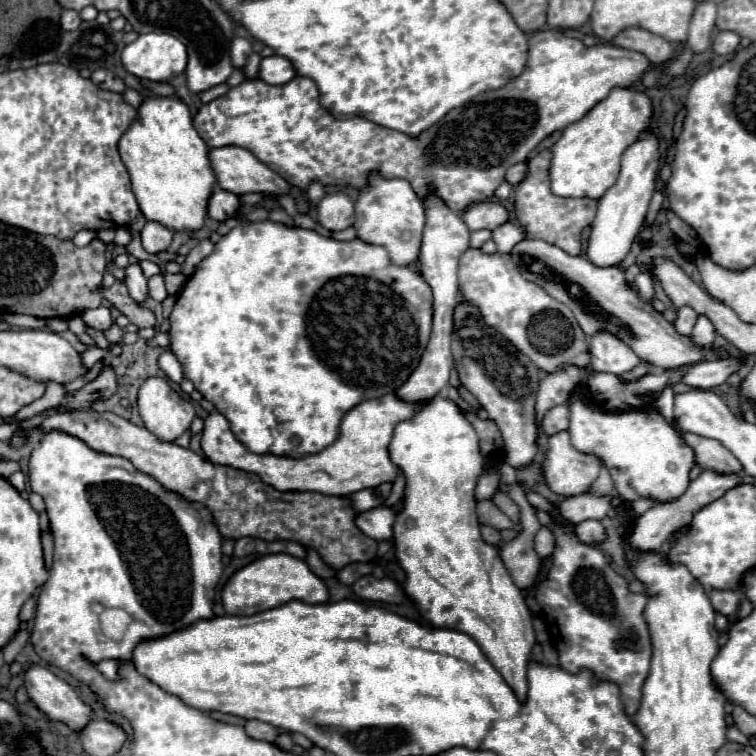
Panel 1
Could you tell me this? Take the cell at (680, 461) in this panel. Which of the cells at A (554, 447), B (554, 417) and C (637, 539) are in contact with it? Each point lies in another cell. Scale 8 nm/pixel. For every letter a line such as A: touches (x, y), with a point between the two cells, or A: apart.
A: touches (582, 451)
B: touches (568, 416)
C: touches (677, 497)

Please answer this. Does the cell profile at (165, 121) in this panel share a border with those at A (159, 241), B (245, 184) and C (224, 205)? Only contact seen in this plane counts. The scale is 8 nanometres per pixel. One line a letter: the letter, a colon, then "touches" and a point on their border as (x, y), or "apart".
A: touches (161, 224)
B: touches (211, 167)
C: touches (207, 201)

